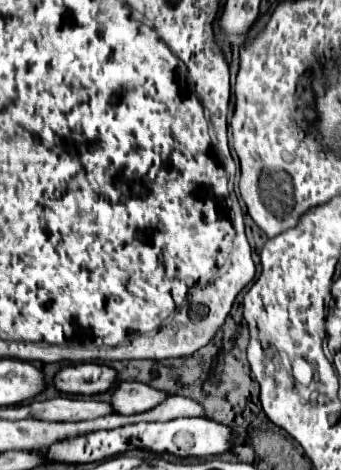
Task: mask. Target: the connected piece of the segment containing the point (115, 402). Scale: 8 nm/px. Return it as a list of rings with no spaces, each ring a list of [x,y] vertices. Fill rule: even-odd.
[[[122,381],[110,393],[112,393],[110,405],[112,405],[114,413],[120,413],[120,415],[148,411],[168,397],[168,393],[152,389],[144,383],[136,383],[136,381]]]

